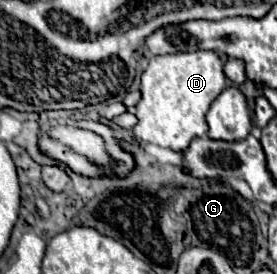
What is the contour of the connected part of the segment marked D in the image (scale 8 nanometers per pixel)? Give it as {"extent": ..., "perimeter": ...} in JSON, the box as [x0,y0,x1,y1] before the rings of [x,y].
{"extent":[132,50,226,152],"perimeter":[[[196,50],[150,58],[150,66],[142,74],[142,98],[136,104],[138,124],[132,130],[134,138],[184,152],[196,136],[208,134],[206,112],[224,88],[226,76],[216,52]]]}

